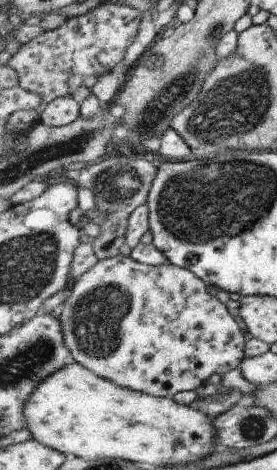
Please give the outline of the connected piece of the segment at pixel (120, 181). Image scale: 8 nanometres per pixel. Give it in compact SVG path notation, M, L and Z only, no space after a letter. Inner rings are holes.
M126 154L109 155L102 162L83 167L80 170L74 184L78 187L88 188L94 194L97 210L108 214L98 225L99 235L90 239L92 245L96 246L98 258L112 258L127 242L129 218L139 206L147 204L149 201L149 194L158 171L156 157L136 154L130 156L126 156Z

